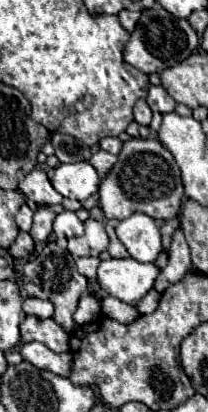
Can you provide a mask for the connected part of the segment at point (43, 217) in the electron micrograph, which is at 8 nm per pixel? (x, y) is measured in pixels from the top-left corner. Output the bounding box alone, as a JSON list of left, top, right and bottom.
[31,205,55,243]

